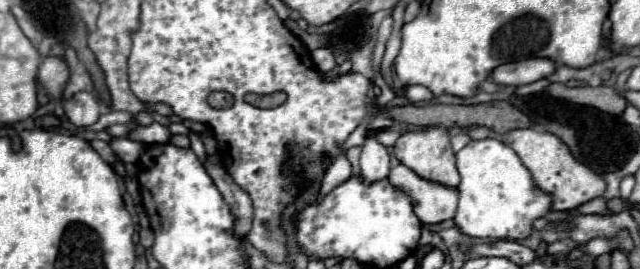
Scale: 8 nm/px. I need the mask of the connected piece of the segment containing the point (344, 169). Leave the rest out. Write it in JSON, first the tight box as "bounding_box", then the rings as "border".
{"bounding_box":[317,153,351,203],"border":[[[341,153],[337,159],[335,159],[335,163],[331,165],[331,169],[327,171],[327,175],[325,175],[325,179],[323,179],[323,185],[321,185],[321,191],[319,191],[319,201],[317,203],[321,203],[321,199],[333,189],[333,187],[337,187],[339,183],[345,183],[345,179],[349,179],[351,177],[351,165],[349,165],[349,161],[347,161],[347,157]]]}

